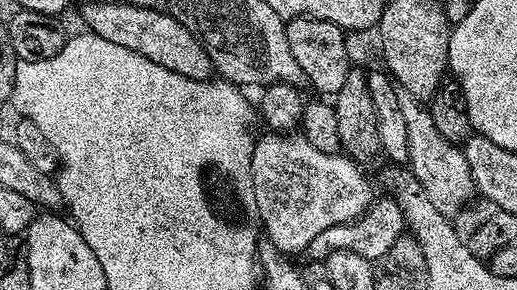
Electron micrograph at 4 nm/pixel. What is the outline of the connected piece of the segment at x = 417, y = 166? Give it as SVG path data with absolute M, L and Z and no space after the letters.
M402 95L399 108L405 118L406 137L409 138L407 168L422 185L430 205L443 216L453 218L475 196L475 183L470 173L469 162L461 148L445 139L435 126L429 108L419 99Z

